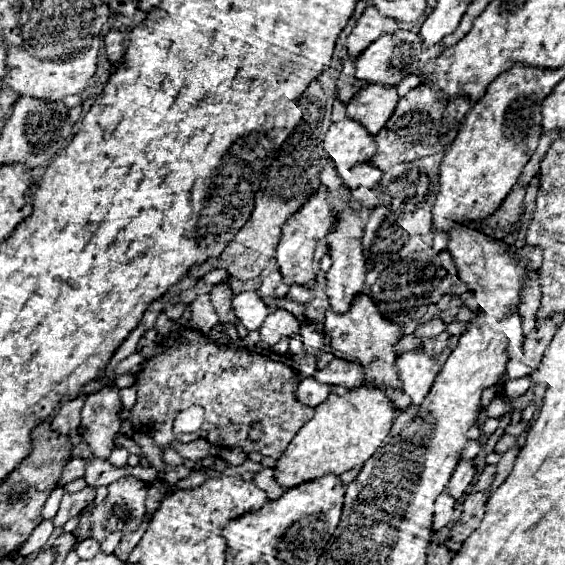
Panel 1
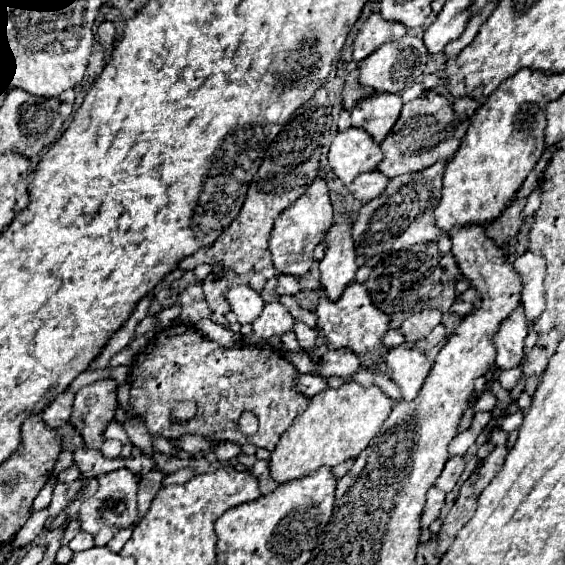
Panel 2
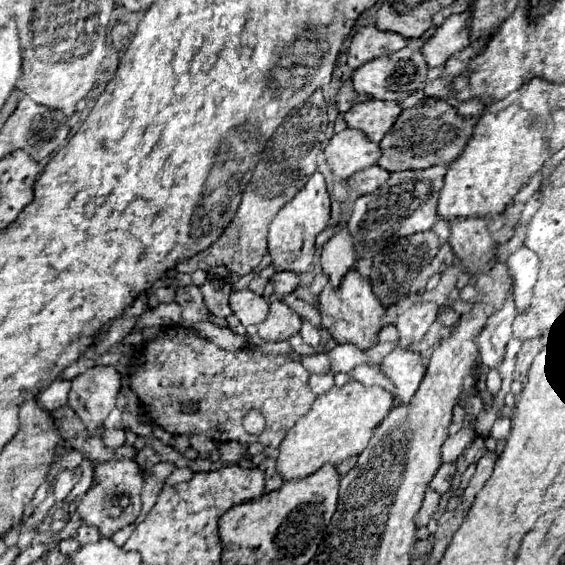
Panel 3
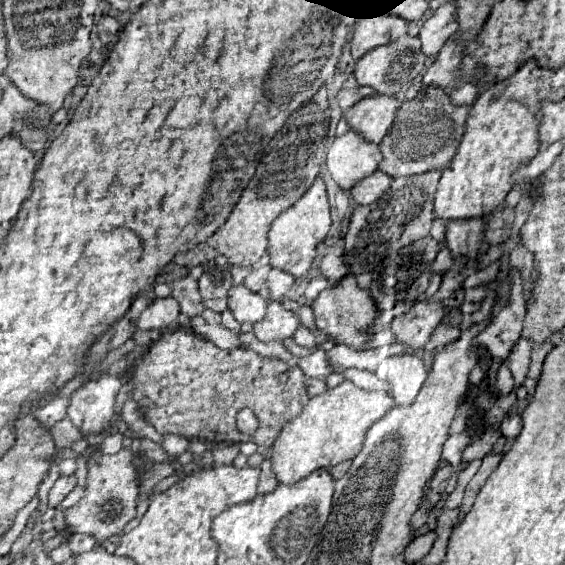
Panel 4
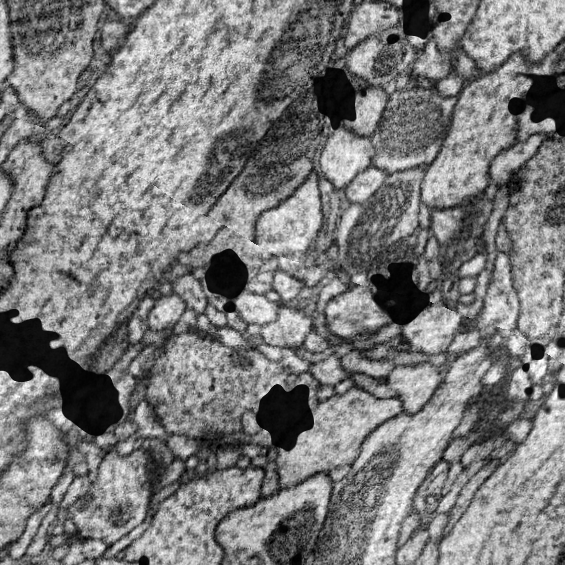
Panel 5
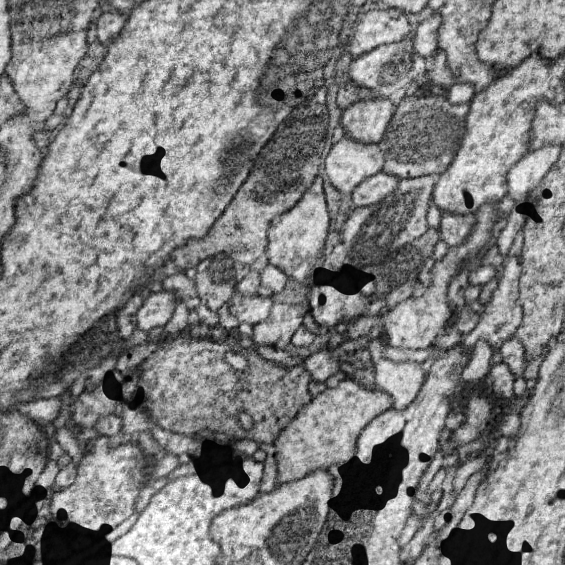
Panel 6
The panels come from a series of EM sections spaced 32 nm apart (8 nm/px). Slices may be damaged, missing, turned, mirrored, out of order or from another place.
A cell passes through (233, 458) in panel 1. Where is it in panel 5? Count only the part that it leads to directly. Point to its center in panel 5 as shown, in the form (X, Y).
(228, 456)

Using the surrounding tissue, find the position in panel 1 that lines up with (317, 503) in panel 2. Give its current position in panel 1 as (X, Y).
(323, 510)

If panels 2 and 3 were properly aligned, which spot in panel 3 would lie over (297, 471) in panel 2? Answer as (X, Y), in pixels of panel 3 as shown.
(303, 468)

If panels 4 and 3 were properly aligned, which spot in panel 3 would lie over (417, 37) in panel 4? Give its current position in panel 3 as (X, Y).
(417, 51)

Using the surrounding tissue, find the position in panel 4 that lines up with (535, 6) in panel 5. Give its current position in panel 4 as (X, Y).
(550, 9)

